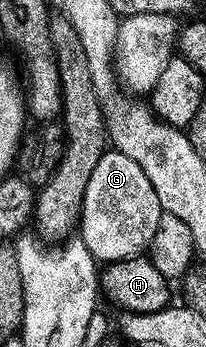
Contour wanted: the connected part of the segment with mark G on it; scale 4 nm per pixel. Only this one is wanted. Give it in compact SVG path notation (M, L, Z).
M115 149L105 150L86 183L78 233L100 263L141 256L152 244L163 209L142 167Z

